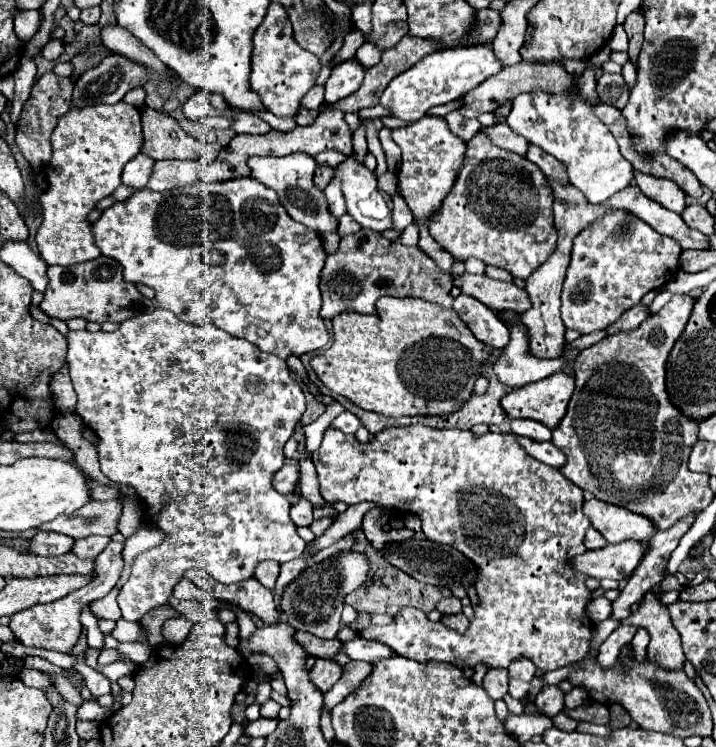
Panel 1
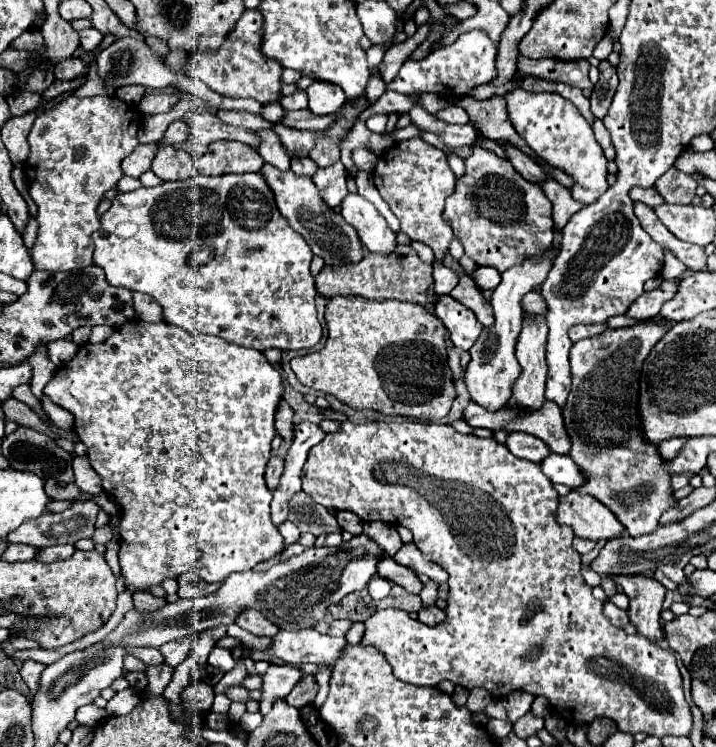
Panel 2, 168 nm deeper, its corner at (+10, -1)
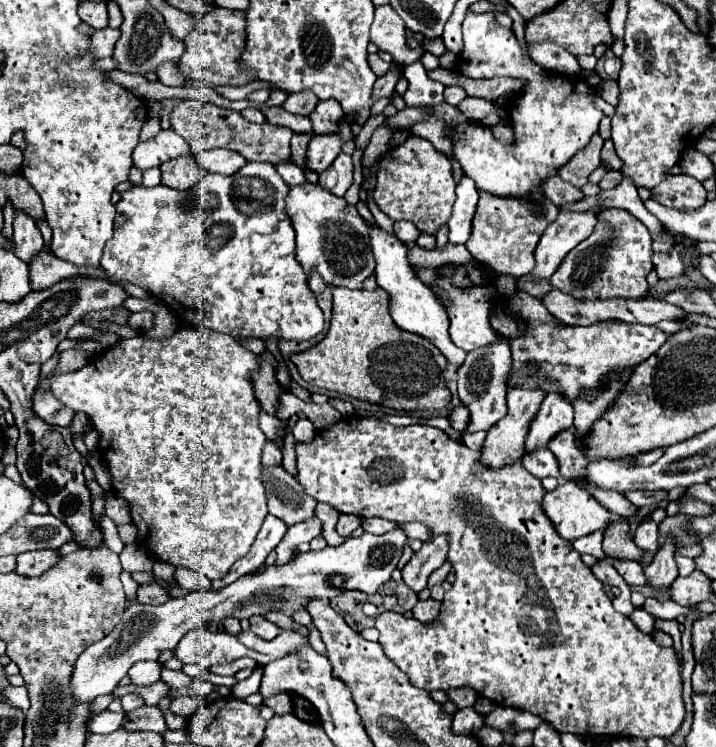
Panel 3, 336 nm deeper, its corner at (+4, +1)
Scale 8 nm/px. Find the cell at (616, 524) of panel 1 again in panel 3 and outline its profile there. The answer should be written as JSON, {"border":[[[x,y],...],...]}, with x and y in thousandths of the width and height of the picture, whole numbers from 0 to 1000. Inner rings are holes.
{"border":[[[788,644],[788,647],[782,647],[774,657],[763,660],[757,679],[760,679],[760,687],[765,689],[765,695],[774,700],[777,711],[779,711],[788,722],[793,722],[793,724],[802,724],[802,722],[807,722],[807,719],[824,716],[824,714],[830,714],[830,711],[844,711],[846,703],[849,703],[852,695],[855,695],[855,684],[849,684],[841,673],[835,673],[835,671],[830,668],[827,660],[821,660],[818,655],[804,652],[804,647],[799,647],[799,644]]]}

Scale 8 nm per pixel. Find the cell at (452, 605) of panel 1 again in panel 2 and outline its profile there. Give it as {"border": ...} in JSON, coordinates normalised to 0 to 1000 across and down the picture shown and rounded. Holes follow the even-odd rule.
{"border":[[[606,778],[592,780],[592,786],[587,791],[587,802],[589,802],[592,810],[606,810],[609,807],[609,788],[612,788],[612,783]]]}

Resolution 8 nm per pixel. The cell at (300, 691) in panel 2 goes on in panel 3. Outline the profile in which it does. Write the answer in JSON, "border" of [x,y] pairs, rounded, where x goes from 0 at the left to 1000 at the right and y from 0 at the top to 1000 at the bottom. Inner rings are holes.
{"border":[[[391,928],[391,930],[383,930],[374,938],[369,938],[369,944],[374,944],[383,954],[402,954],[402,952],[408,952],[408,933],[399,928]]]}

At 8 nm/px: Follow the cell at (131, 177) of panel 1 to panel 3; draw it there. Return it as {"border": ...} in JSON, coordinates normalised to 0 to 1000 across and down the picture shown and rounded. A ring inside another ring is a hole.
{"border":[[[232,173],[232,175],[223,175],[215,186],[193,191],[193,197],[184,205],[184,213],[187,213],[187,221],[196,229],[201,229],[209,224],[223,224],[229,216],[251,207],[263,207],[263,205],[265,205],[265,197],[260,186],[246,181],[246,175],[240,173]]]}

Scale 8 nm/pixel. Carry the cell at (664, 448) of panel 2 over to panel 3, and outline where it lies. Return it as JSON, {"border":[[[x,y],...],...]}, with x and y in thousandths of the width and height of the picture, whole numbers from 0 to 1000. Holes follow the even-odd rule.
{"border":[[[927,598],[925,601],[913,601],[913,604],[905,604],[905,606],[899,606],[899,609],[891,609],[888,612],[888,620],[891,622],[911,622],[911,620],[916,620],[916,614],[922,614],[922,609],[927,609]]]}

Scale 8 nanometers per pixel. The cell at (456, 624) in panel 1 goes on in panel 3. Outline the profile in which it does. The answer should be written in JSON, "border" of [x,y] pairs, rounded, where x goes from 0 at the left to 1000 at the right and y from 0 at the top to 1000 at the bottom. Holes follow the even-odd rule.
{"border":[[[595,802],[595,805],[584,805],[581,813],[575,815],[578,829],[589,831],[589,834],[603,834],[603,829],[609,829],[609,823],[615,821],[617,807],[606,805],[606,802]]]}

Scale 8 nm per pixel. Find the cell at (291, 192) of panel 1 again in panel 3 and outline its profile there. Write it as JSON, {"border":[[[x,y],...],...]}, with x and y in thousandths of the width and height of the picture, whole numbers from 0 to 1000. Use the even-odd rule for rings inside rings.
{"border":[[[439,245],[405,248],[399,282],[413,309],[413,347],[430,368],[433,360],[441,357],[458,382],[503,387],[508,373],[522,365],[522,341],[511,296],[480,264],[461,261]]]}

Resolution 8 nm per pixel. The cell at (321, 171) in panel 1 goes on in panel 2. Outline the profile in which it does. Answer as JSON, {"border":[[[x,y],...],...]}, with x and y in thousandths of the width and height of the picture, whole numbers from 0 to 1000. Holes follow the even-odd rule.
{"border":[[[411,210],[405,216],[405,221],[408,221],[405,226],[413,234],[430,234],[430,237],[436,237],[441,232],[441,226],[444,226],[444,221],[439,221],[439,216],[433,210]]]}

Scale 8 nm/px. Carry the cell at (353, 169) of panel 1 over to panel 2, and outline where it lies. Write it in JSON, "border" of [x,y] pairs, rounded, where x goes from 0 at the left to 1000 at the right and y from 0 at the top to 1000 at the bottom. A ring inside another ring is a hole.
{"border":[[[500,258],[480,266],[478,290],[500,309],[503,323],[514,336],[545,341],[553,333],[556,325],[550,309],[539,301],[536,290],[522,280],[522,274]]]}

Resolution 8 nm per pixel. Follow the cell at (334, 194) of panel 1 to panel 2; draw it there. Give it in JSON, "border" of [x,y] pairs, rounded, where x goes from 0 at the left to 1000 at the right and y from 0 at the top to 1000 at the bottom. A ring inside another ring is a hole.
{"border":[[[472,216],[472,218],[461,221],[461,224],[444,226],[436,234],[436,242],[447,253],[455,274],[461,274],[461,277],[472,277],[478,272],[478,266],[486,261],[483,240],[486,240],[486,232],[483,232],[478,216]]]}

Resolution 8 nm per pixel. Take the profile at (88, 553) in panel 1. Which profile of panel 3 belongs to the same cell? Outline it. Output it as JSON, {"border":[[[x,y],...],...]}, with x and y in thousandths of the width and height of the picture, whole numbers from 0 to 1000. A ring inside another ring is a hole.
{"border":[[[39,738],[39,740],[28,740],[22,767],[39,770],[39,772],[56,770],[56,767],[67,764],[70,759],[75,759],[84,748],[87,748],[84,738]]]}

